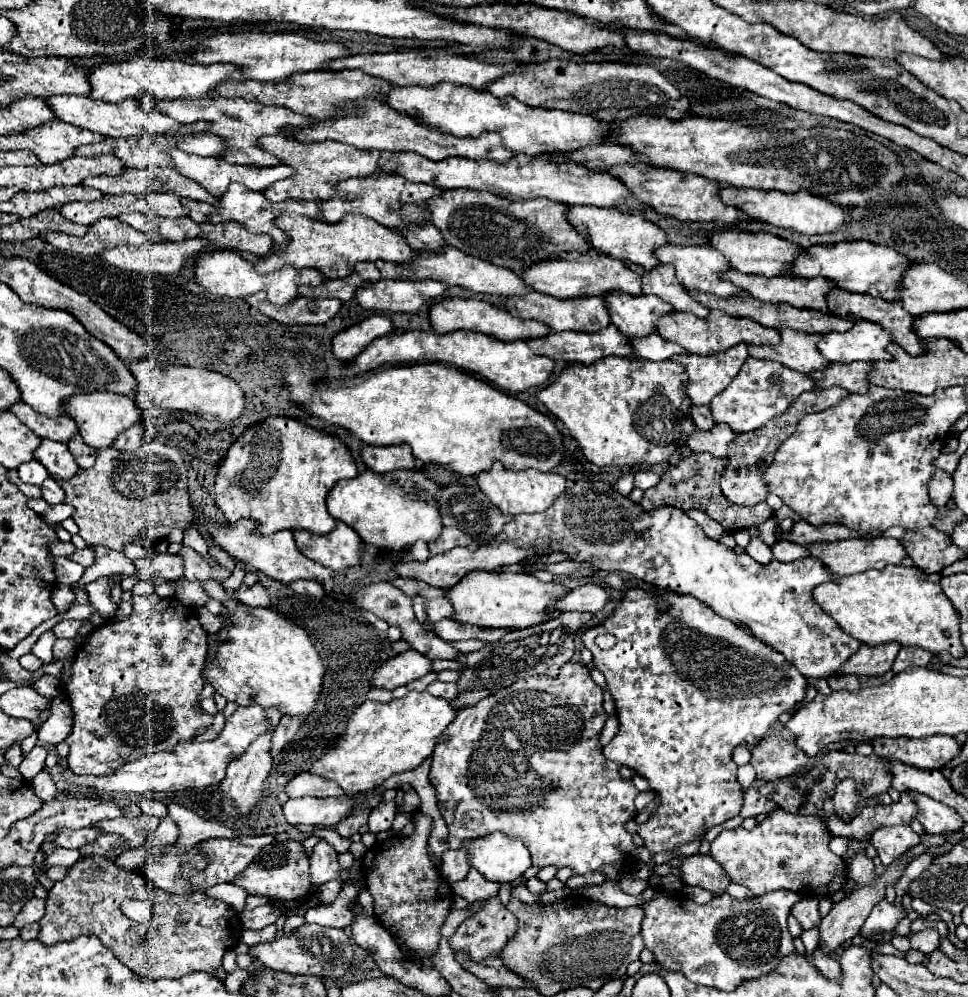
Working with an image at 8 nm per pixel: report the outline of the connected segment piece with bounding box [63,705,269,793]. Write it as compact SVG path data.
M259 705L239 707L225 723L225 729L215 741L181 741L175 747L175 753L153 753L145 755L137 761L129 761L119 765L115 773L107 777L79 777L71 773L71 769L63 771L63 777L71 785L89 787L99 793L155 793L155 791L181 791L191 787L211 787L223 781L225 769L233 759L239 759L243 751L269 729L269 721L265 719L265 709Z

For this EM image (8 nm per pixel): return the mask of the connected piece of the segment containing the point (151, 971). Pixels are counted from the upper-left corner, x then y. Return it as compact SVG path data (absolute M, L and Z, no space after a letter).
M99 835L93 843L81 847L83 857L73 867L69 867L67 877L55 883L49 891L45 915L39 921L39 941L43 945L53 945L81 935L95 935L137 977L179 979L193 971L205 971L213 975L215 969L221 967L223 953L237 945L243 929L237 913L223 901L207 897L205 889L217 883L233 881L237 873L255 861L259 849L271 841L275 841L275 837L263 835L209 839L199 843L205 857L211 859L211 865L205 871L195 871L187 865L181 867L183 877L193 885L193 893L187 897L171 895L169 901L153 905L153 917L147 923L133 923L121 913L119 905L125 899L149 899L149 883L141 873L125 871L115 865L115 859L109 851L113 845L123 845L123 837Z

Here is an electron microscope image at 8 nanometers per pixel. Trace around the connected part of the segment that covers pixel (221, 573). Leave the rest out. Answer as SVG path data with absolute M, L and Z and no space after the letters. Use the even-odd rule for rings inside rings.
M181 547L179 557L183 559L185 577L187 577L189 581L207 581L207 579L215 579L215 581L223 583L223 581L225 581L225 577L227 577L227 575L231 575L231 573L227 573L227 569L225 569L225 567L211 567L211 565L207 563L207 559L205 559L203 555L199 555L197 551L193 551L191 547Z

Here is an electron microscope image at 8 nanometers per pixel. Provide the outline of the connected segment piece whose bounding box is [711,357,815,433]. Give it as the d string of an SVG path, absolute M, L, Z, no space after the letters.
M747 357L745 365L741 367L735 381L711 401L711 415L713 415L715 423L731 425L731 429L735 433L755 431L755 429L763 427L769 419L783 415L787 411L787 407L791 405L791 401L795 401L803 391L809 391L813 387L815 387L815 383L803 373L797 373L775 361Z

